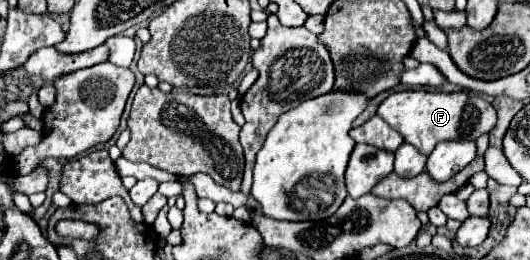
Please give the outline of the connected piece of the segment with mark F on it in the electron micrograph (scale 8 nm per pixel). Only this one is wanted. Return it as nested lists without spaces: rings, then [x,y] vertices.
[[[431,90],[393,92],[381,102],[377,114],[397,132],[401,132],[405,142],[413,144],[427,156],[443,140],[477,140],[477,136],[491,132],[497,122],[497,114],[491,102],[467,92],[455,92],[455,94],[431,92]]]

